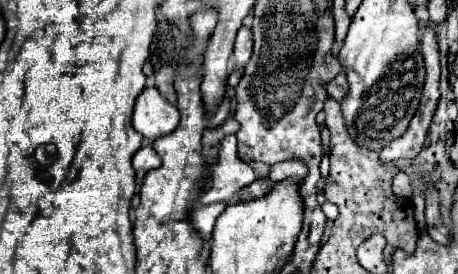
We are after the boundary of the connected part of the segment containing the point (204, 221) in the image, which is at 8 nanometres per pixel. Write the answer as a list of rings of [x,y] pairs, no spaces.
[[[216,202],[216,204],[198,206],[198,208],[192,208],[192,210],[190,210],[190,214],[188,214],[190,224],[200,232],[200,236],[202,236],[204,242],[210,242],[210,240],[212,240],[214,222],[216,222],[216,218],[220,216],[220,212],[222,212],[226,206],[228,206],[226,202]]]

